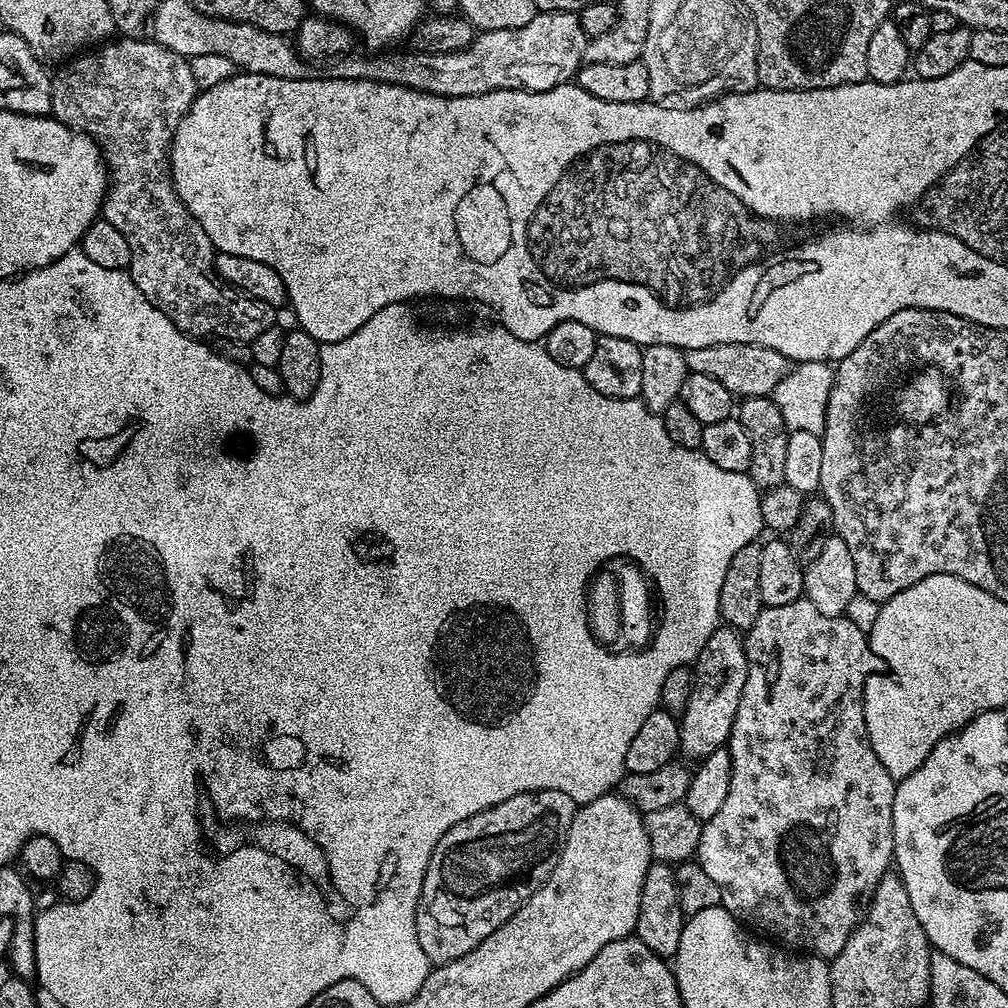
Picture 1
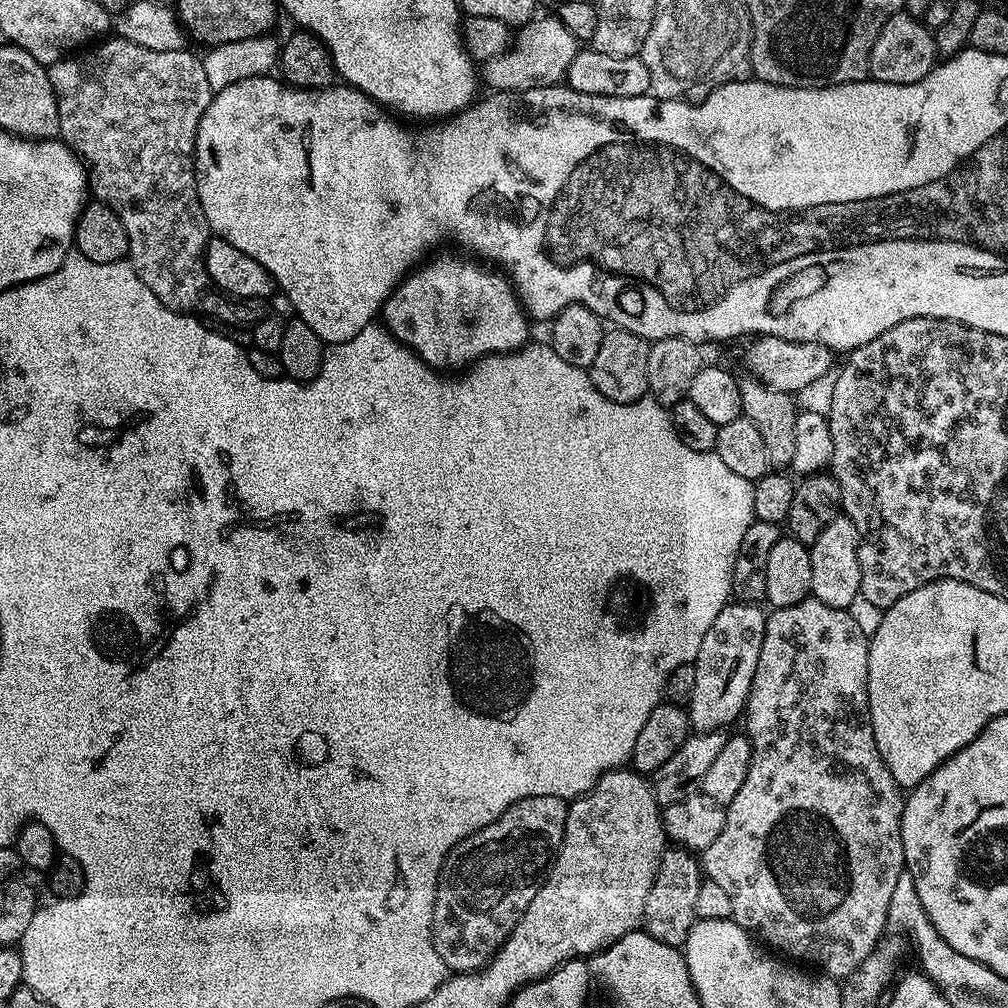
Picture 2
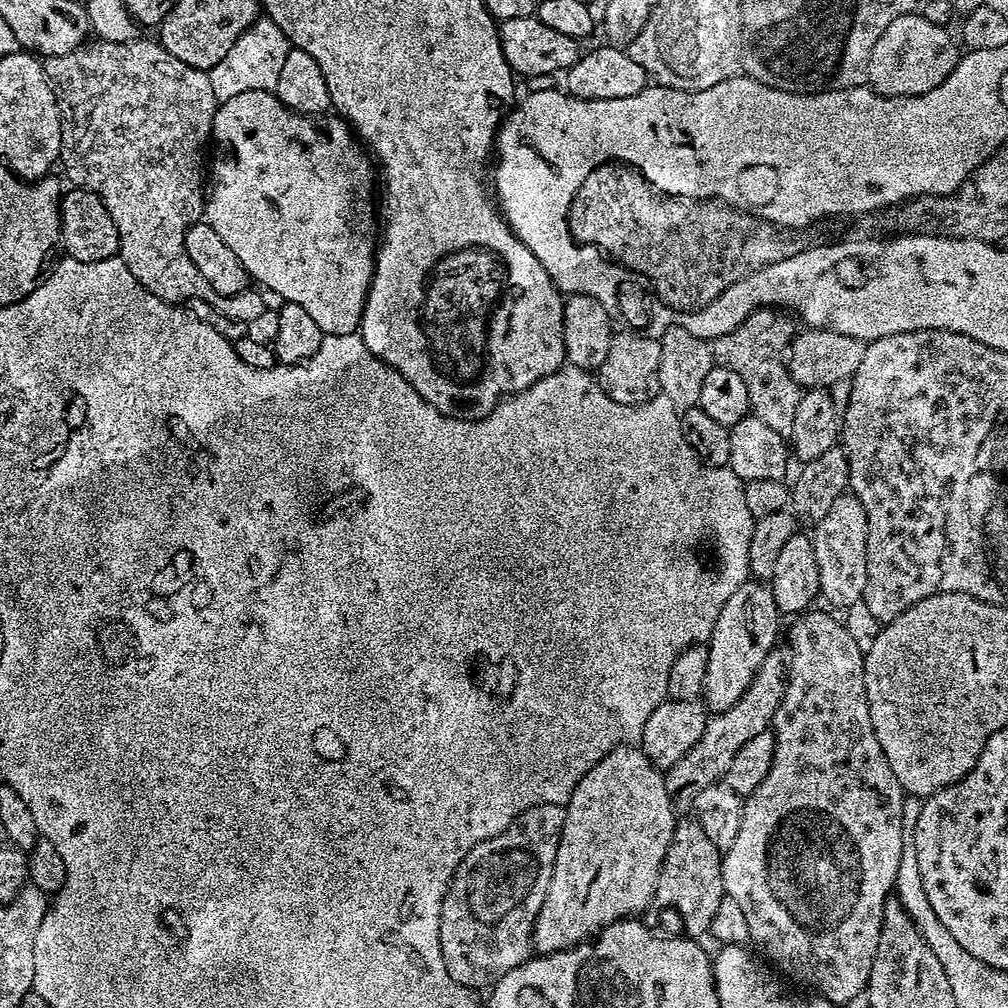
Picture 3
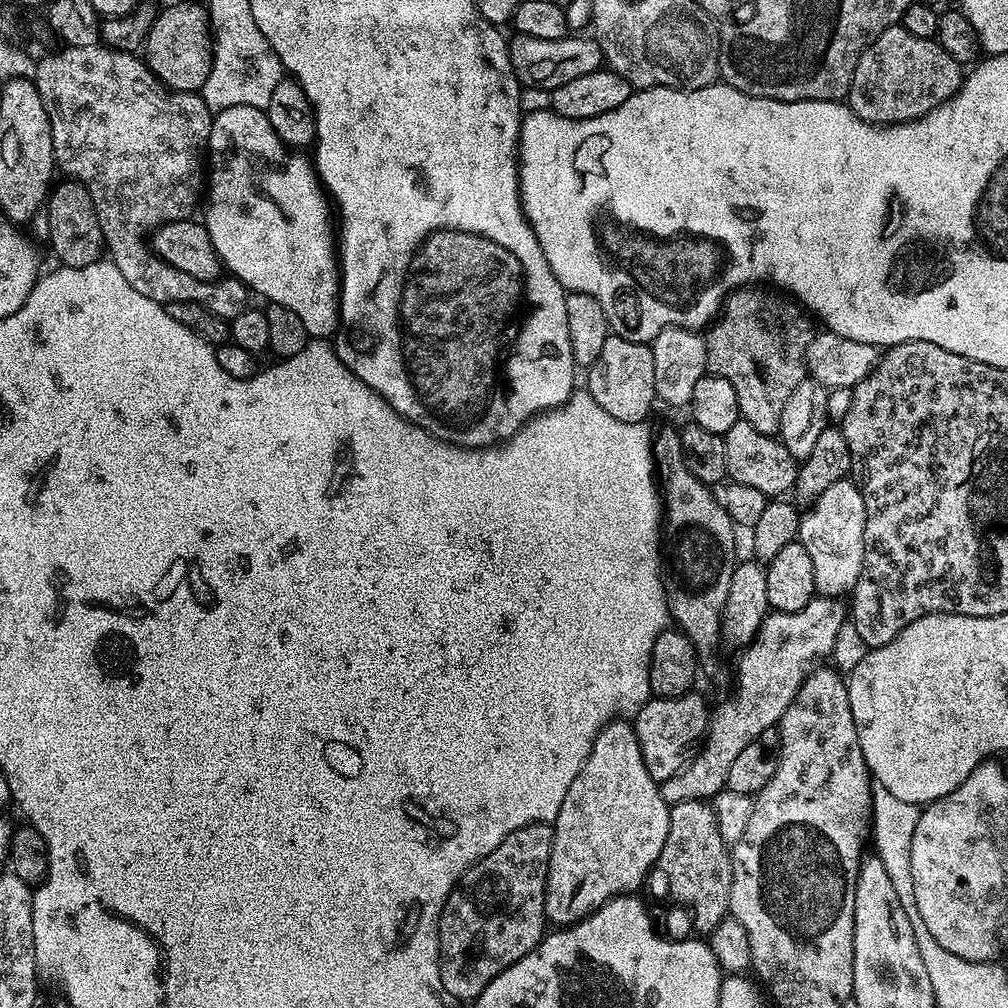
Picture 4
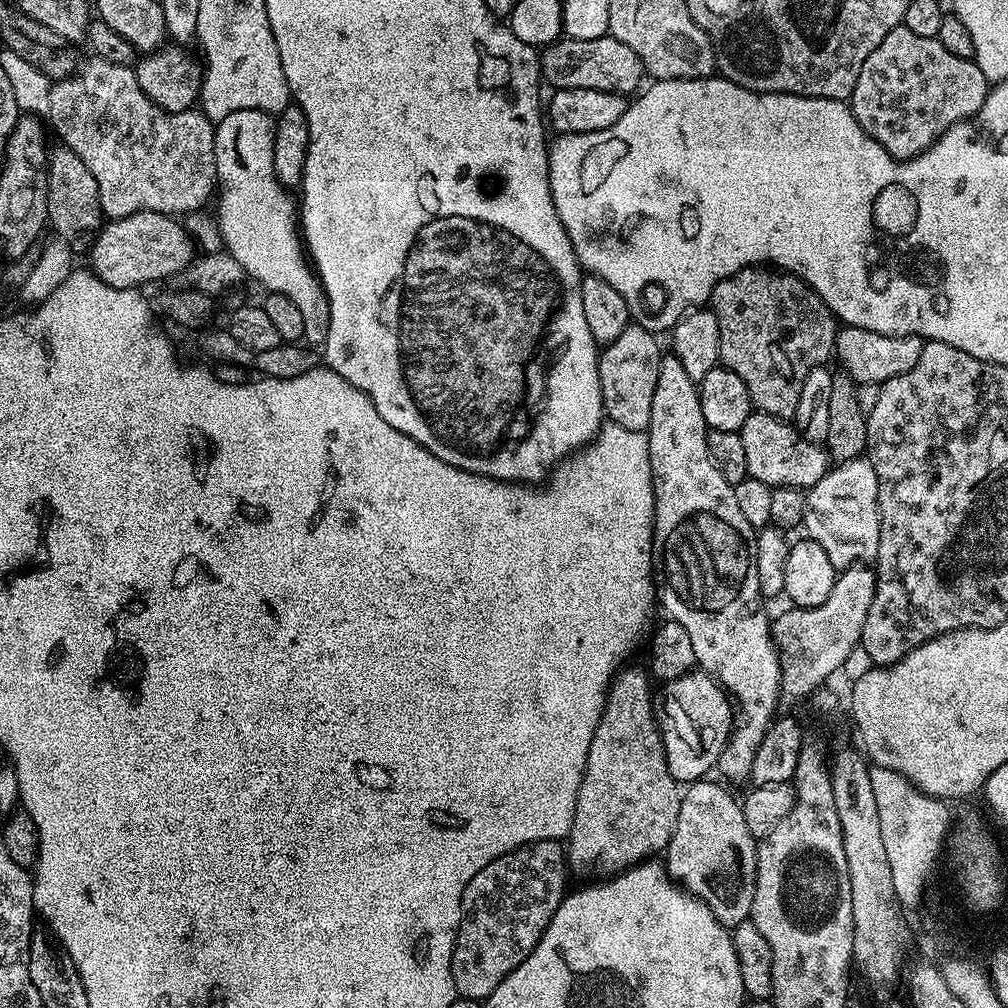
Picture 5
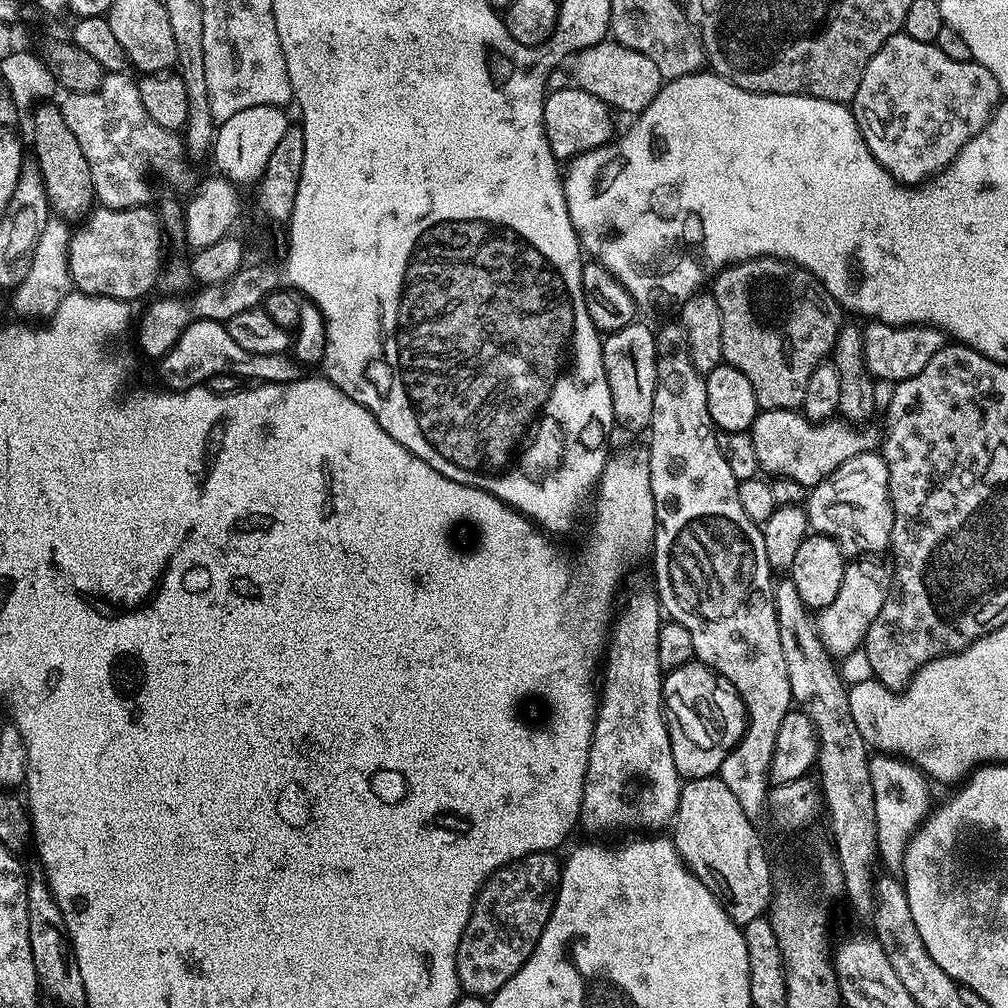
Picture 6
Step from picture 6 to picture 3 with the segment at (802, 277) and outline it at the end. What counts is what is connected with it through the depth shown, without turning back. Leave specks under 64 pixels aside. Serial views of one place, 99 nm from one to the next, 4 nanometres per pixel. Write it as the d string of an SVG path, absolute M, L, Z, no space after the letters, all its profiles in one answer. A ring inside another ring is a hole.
M757 308L741 324L734 326L734 330L715 337L711 346L713 361L719 367L734 370L734 374L746 382L751 415L766 422L770 430L788 434L794 424L794 410L798 410L802 389L788 375L785 361L776 357L776 348L787 349L794 335L791 322L780 316L783 315L769 308Z

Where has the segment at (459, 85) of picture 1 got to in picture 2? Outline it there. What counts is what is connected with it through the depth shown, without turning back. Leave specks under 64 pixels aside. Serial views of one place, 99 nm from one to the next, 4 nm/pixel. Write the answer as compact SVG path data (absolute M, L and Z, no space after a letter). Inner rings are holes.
M555 15L545 20L533 19L515 33L507 52L487 61L482 68L482 80L496 92L525 92L541 86L556 86L567 77L570 62L574 62L578 41Z

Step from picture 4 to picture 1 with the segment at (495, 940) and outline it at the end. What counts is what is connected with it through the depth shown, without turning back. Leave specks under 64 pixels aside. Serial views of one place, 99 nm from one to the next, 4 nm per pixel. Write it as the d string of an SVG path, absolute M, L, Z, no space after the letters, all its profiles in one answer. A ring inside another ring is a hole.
M558 790L523 792L442 834L432 851L416 907L419 948L433 965L470 954L548 881L577 807Z

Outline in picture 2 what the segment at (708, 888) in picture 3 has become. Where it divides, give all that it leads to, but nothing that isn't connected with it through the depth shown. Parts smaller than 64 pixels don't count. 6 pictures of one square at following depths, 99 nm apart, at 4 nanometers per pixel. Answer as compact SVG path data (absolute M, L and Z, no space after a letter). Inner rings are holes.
M679 846L665 847L660 855L660 865L656 867L656 877L650 886L650 894L644 907L643 927L658 942L673 946L683 946L698 917L696 903L702 879L702 864L689 849Z

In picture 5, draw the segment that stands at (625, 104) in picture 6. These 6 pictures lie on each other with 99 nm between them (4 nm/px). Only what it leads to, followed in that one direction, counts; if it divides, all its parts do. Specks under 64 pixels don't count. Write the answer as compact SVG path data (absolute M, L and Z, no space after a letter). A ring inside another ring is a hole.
M610 34L589 40L561 38L543 49L538 68L543 79L545 76L552 83L553 89L581 88L629 94L628 92L635 93L641 87L640 79L645 79L646 76L638 54L634 54L634 50L626 46L626 42L618 42L618 38Z

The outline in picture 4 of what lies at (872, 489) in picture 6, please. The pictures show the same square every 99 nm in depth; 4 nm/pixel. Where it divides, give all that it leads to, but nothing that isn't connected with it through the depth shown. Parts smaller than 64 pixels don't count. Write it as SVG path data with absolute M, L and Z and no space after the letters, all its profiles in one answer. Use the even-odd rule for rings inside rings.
M845 478L834 482L834 486L817 498L800 521L798 540L806 546L810 560L814 562L817 591L821 596L840 598L843 592L851 593L864 573L868 506L861 485L850 481Z

